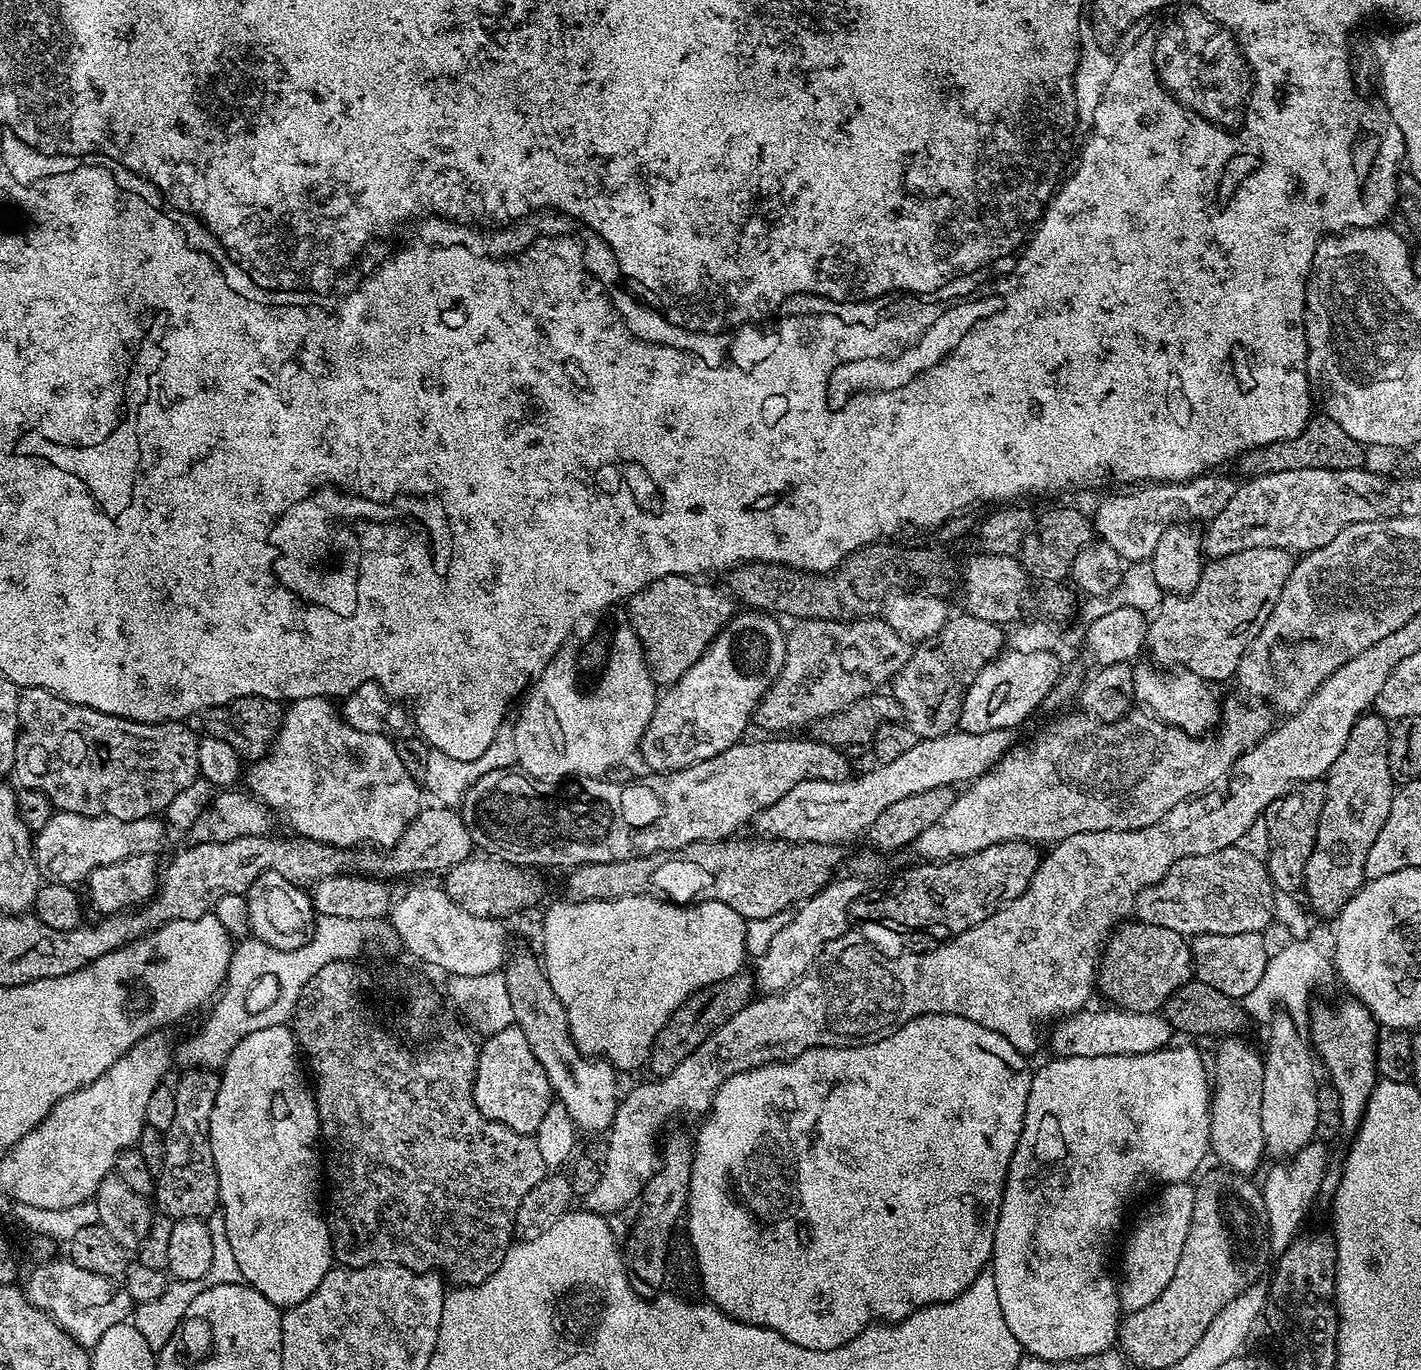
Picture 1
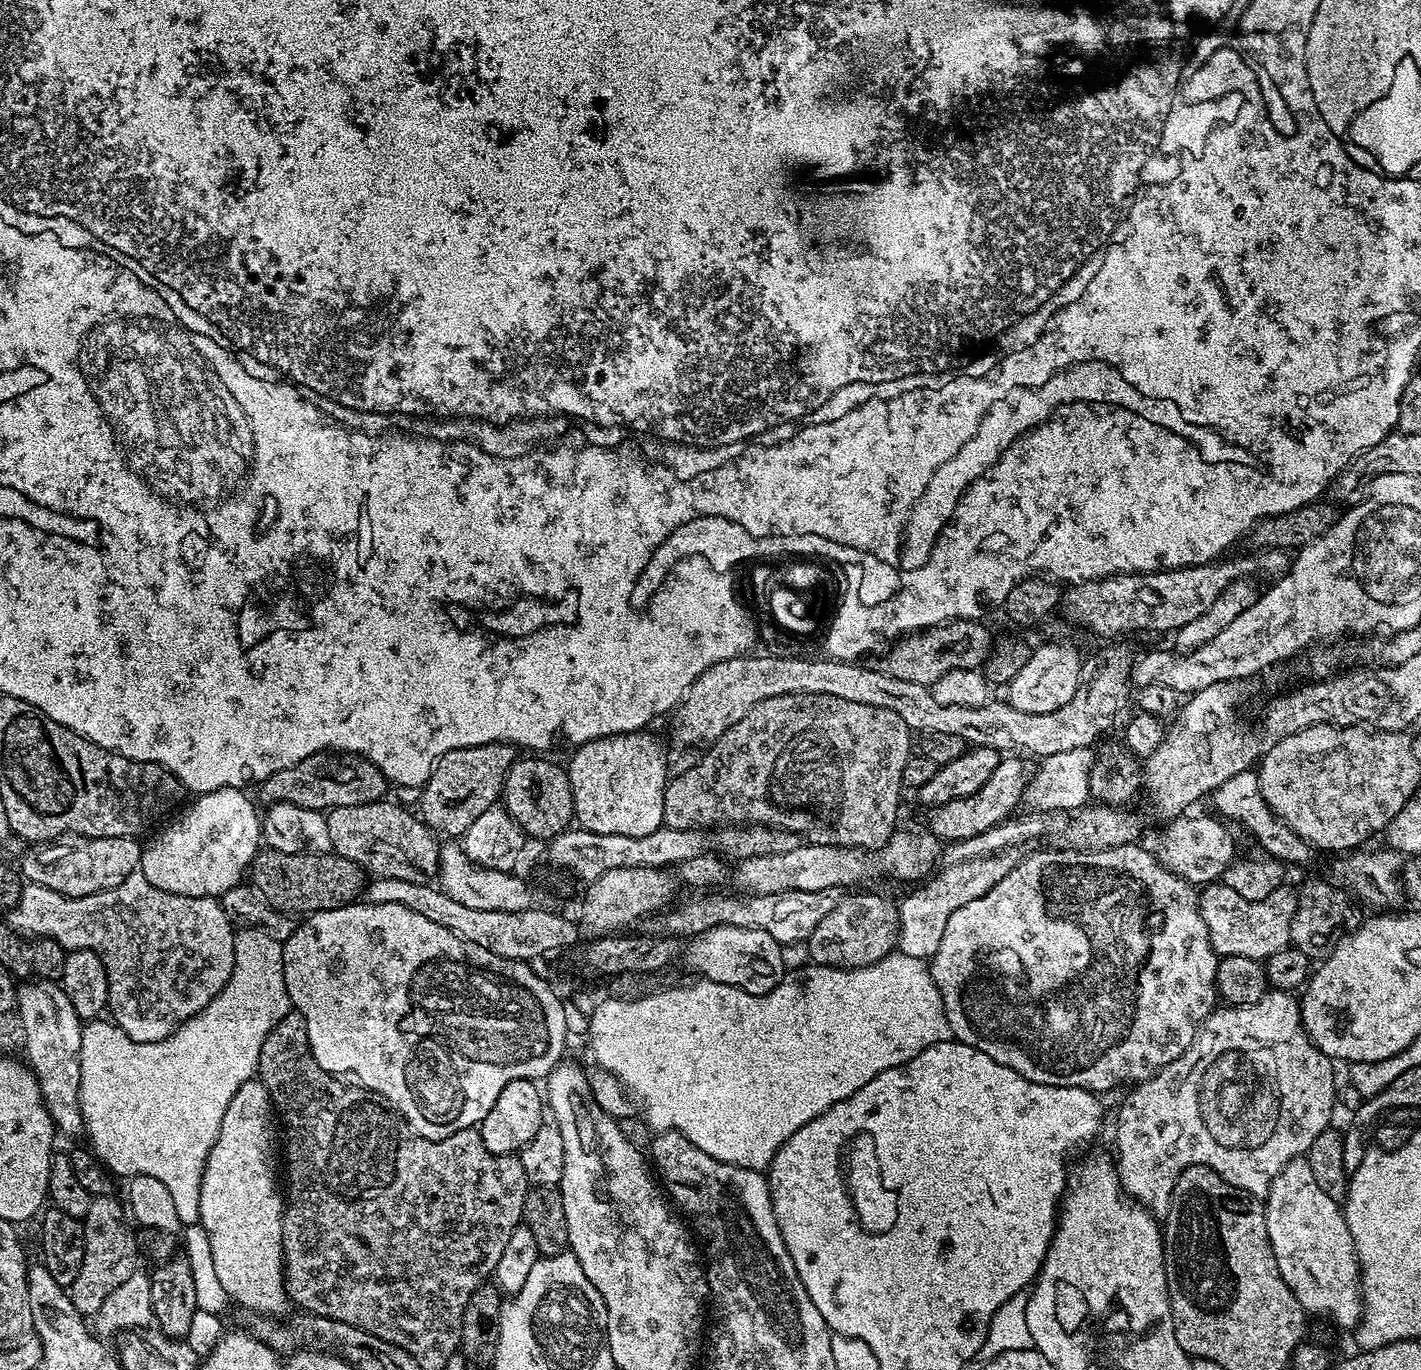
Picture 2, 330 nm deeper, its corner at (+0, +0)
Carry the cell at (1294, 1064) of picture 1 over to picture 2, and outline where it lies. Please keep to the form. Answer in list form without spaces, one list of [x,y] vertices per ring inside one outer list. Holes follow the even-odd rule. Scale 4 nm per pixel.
[[[1306,1158],[1291,1160],[1280,1171],[1278,1178],[1272,1180],[1264,1206],[1266,1214],[1266,1230],[1270,1238],[1270,1246],[1274,1250],[1274,1258],[1278,1262],[1278,1270],[1290,1286],[1294,1298],[1304,1307],[1305,1313],[1313,1317],[1325,1316],[1333,1320],[1340,1328],[1355,1329],[1364,1314],[1362,1299],[1362,1281],[1360,1279],[1360,1260],[1356,1256],[1354,1238],[1348,1229],[1343,1207],[1314,1178],[1314,1170],[1310,1170],[1310,1162]]]

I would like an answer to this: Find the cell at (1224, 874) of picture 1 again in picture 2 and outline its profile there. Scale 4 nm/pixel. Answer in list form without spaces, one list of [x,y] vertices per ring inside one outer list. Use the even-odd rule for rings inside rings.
[[[1222,882],[1207,885],[1199,893],[1198,907],[1217,956],[1241,956],[1264,962],[1269,956],[1278,954],[1278,950],[1289,947],[1292,943],[1290,924],[1294,922],[1296,893],[1295,887],[1285,886],[1274,890],[1274,894],[1262,902],[1250,902]]]

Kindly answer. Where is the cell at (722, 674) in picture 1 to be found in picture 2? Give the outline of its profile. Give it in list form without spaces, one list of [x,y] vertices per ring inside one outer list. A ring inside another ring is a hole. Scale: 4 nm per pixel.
[[[641,730],[639,732],[623,732],[617,736],[603,736],[597,740],[591,740],[579,745],[576,752],[566,763],[566,771],[570,778],[570,790],[574,798],[574,820],[581,828],[594,834],[626,834],[629,838],[640,838],[646,834],[654,834],[654,830],[662,827],[664,822],[664,788],[668,785],[670,771],[668,772],[668,760],[664,757],[664,748],[660,745],[660,740],[656,736],[651,736],[651,731]]]

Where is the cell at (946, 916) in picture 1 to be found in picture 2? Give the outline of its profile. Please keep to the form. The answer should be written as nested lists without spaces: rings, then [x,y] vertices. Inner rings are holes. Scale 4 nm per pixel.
[[[860,890],[851,894],[841,895],[836,901],[834,910],[814,926],[814,930],[808,935],[806,947],[813,964],[829,964],[831,968],[861,968],[867,964],[878,962],[882,957],[888,956],[898,944],[898,908],[891,904],[884,896],[863,896]]]

